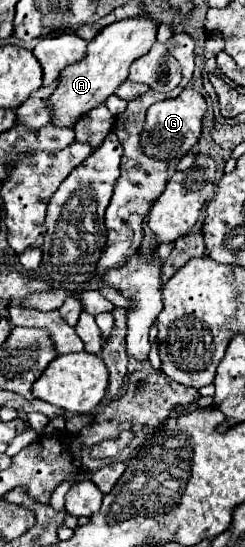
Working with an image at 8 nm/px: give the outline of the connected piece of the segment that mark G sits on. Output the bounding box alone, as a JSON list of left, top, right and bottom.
[141,87,205,159]

